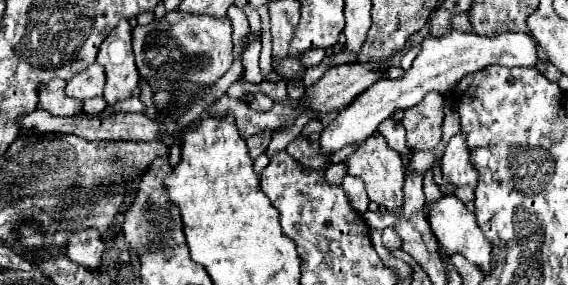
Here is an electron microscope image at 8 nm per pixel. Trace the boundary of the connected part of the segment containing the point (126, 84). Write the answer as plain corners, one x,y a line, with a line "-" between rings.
120,21
112,33
104,39
98,51
98,63
106,69
104,99
108,105
132,97
132,89
138,87
140,75
134,65
132,53
132,27
128,21

